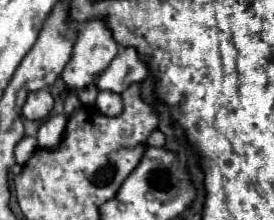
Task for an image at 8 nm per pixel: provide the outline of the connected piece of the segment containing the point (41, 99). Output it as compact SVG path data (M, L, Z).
M39 89L27 95L27 101L23 105L23 117L31 121L41 121L49 115L53 109L53 97L49 95L47 89Z

